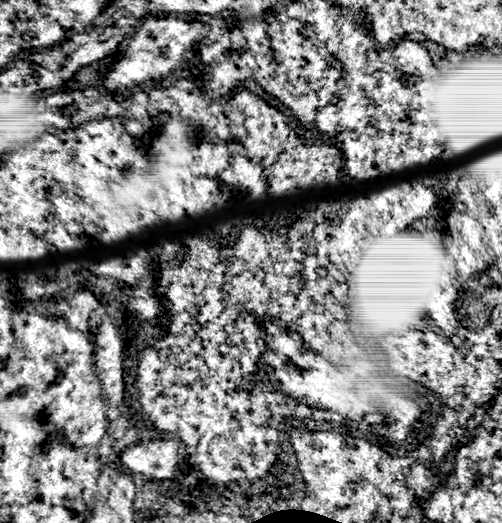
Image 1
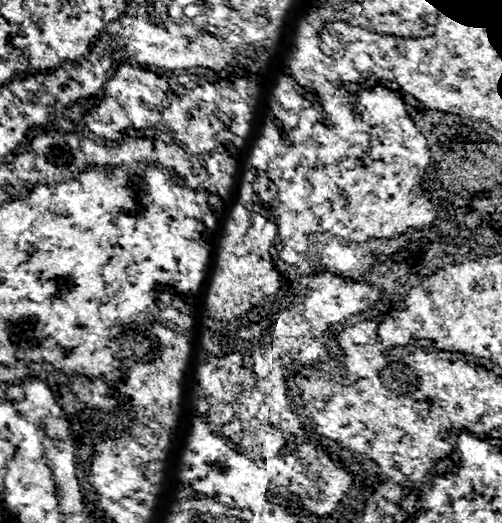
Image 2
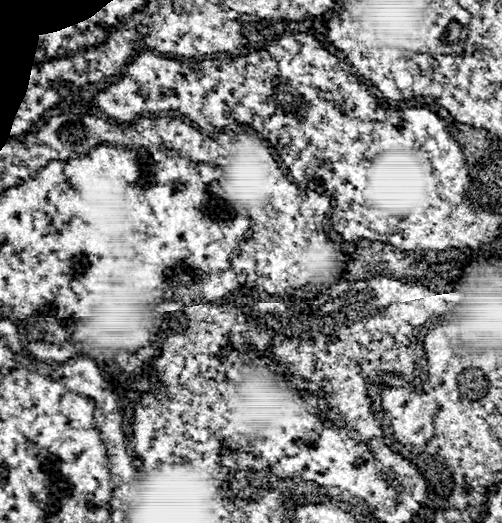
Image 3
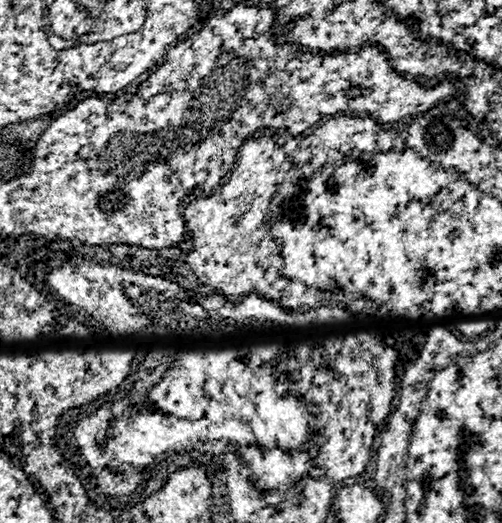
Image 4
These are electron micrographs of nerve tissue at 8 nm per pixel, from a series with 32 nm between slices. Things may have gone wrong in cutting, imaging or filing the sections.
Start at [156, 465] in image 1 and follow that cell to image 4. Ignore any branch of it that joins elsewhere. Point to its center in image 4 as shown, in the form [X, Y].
[358, 507]

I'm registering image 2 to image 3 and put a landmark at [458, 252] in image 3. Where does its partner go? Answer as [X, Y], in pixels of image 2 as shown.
[413, 241]

